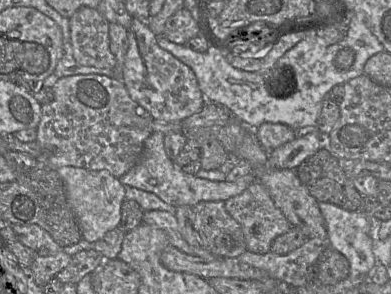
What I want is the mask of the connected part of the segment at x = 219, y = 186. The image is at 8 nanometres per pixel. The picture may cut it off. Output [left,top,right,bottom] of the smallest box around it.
[119,132,256,207]

